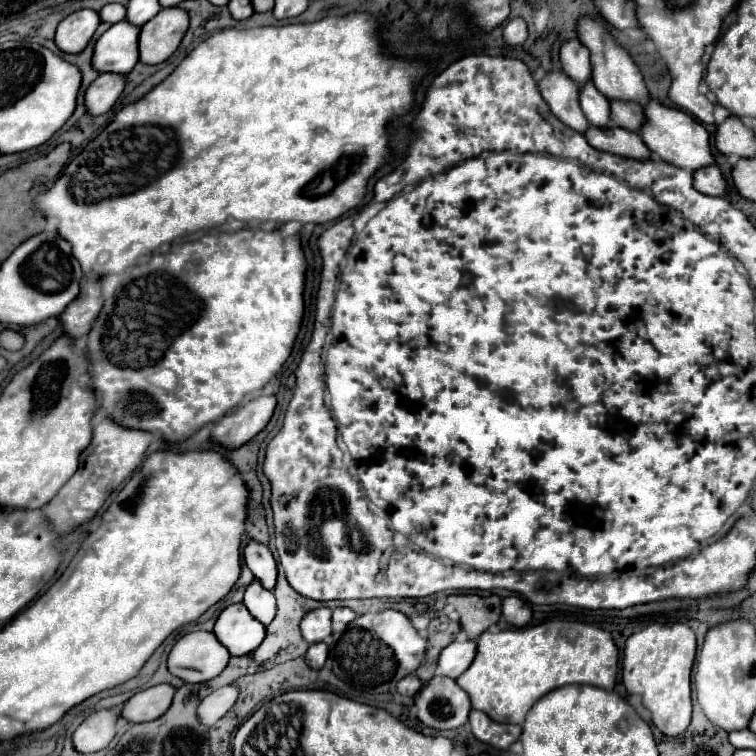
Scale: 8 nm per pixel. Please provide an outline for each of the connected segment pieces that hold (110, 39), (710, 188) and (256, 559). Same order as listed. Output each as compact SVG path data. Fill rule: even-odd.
M126 20L116 22L98 38L92 54L92 68L100 74L130 74L138 62L138 34L140 28Z
M710 164L710 166L698 168L696 172L692 172L692 178L694 178L694 188L698 192L710 194L710 196L724 196L726 182L724 182L718 166Z
M248 540L248 544L244 546L244 560L252 570L252 574L262 582L262 586L272 590L272 586L276 584L278 570L268 546L256 540Z

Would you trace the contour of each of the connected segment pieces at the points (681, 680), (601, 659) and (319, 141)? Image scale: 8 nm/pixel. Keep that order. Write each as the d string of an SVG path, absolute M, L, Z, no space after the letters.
M650 624L626 640L622 682L630 694L640 694L646 708L652 712L654 726L668 734L680 736L692 714L690 702L690 670L696 656L696 636L684 624Z
M550 622L526 628L510 628L500 632L482 632L478 638L478 652L470 668L456 680L460 688L470 694L472 708L486 712L496 722L524 724L526 712L546 692L566 684L590 684L612 690L618 672L618 648L608 632L582 622Z
M348 14L348 16L328 16L312 24L286 24L286 26L266 26L248 30L220 30L200 42L178 66L166 76L158 86L154 86L140 100L126 104L114 120L92 140L88 146L74 156L68 166L64 166L60 178L54 186L36 198L36 210L44 218L56 218L58 234L72 246L72 256L80 262L84 276L110 276L122 274L126 268L134 266L140 256L152 254L162 244L172 244L174 240L204 228L216 228L226 222L228 216L240 222L314 222L324 224L340 218L350 208L354 208L364 192L368 178L390 158L386 124L398 114L406 112L414 104L414 84L430 68L422 62L398 60L384 54L382 40L376 36L376 20L370 14Z

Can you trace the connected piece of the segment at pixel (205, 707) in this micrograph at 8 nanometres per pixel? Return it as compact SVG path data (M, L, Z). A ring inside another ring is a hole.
M236 686L218 688L212 694L208 694L206 698L202 698L202 702L198 704L198 710L196 710L200 724L206 724L206 728L214 726L234 706L236 698L238 698Z

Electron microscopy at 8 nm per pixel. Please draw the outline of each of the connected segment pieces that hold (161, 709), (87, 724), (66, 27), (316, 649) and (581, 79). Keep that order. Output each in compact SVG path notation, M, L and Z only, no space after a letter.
M158 684L152 688L140 690L122 704L120 718L132 724L156 720L170 708L174 692L176 688L172 688L170 684Z
M98 710L90 714L72 734L72 746L84 754L104 750L116 734L116 722L118 710Z
M78 10L66 16L56 30L56 46L66 54L78 54L82 52L90 38L94 36L96 28L100 24L100 18L92 10Z
M318 642L318 644L312 644L306 652L306 662L310 668L314 670L320 670L326 662L326 656L328 656L328 646L324 642Z
M570 38L560 44L560 64L562 70L578 82L578 86L582 86L592 76L590 52L580 44L578 38Z

